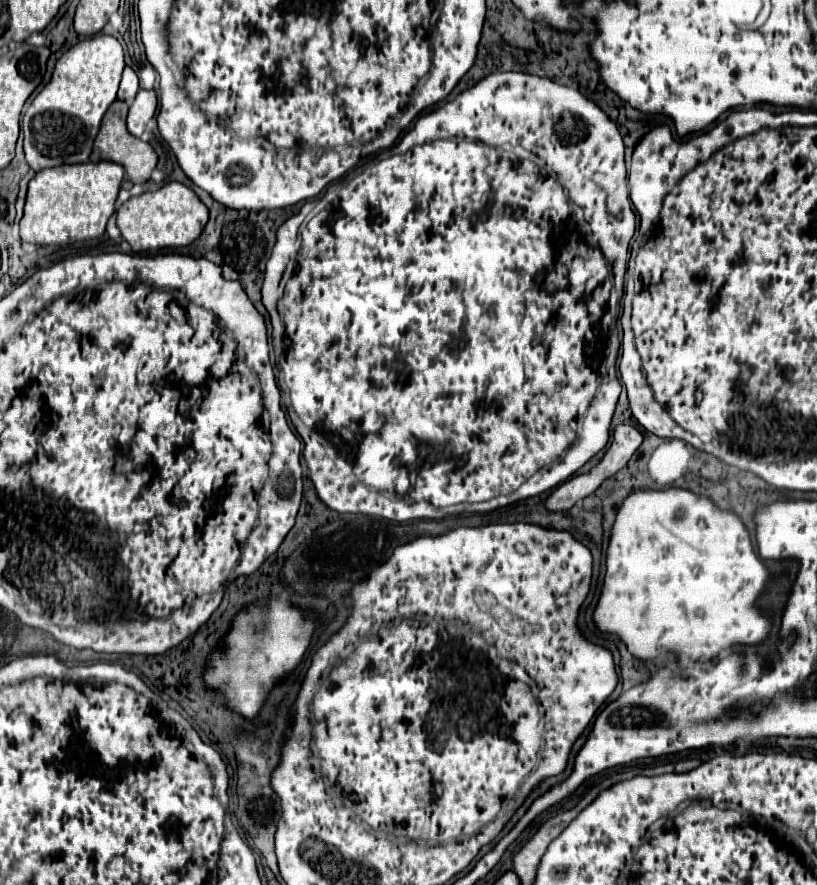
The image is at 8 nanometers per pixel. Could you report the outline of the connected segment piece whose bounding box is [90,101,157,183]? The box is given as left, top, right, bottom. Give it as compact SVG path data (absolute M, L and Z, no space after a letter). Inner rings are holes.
M113 101L111 107L107 109L103 121L101 121L101 129L99 135L95 139L93 145L93 153L90 155L90 161L98 163L100 161L111 161L123 165L127 177L131 179L131 183L145 183L151 177L151 171L157 165L157 155L153 151L153 147L137 137L133 137L127 127L125 127L125 117L127 117L127 103L125 101Z

